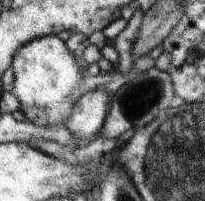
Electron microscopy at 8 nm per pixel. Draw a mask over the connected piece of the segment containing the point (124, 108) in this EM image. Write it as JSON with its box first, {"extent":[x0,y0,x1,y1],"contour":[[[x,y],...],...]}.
{"extent":[79,66,175,146],"contour":[[[153,66],[145,73],[142,73],[141,78],[135,82],[125,83],[118,88],[116,92],[110,98],[110,109],[103,122],[103,126],[95,132],[91,138],[87,140],[79,140],[80,146],[85,146],[89,142],[97,140],[99,136],[104,138],[113,138],[117,140],[123,132],[131,130],[131,128],[144,127],[147,123],[151,122],[166,108],[169,108],[169,104],[175,96],[173,84],[171,82],[171,76],[167,71],[161,71]]]}

